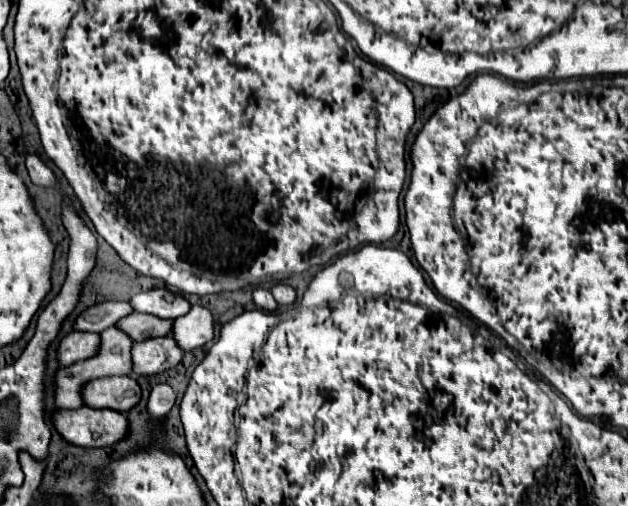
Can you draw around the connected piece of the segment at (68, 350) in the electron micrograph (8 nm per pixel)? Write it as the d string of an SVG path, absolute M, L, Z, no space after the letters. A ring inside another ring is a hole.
M70 332L64 336L58 344L58 364L70 366L78 360L86 360L98 352L98 334L86 334L86 332Z

